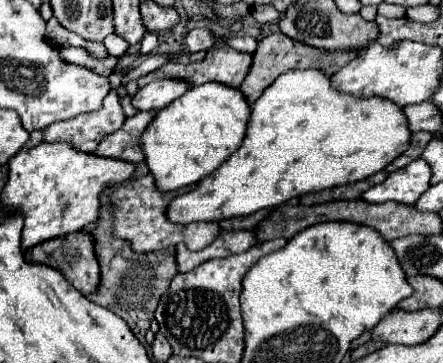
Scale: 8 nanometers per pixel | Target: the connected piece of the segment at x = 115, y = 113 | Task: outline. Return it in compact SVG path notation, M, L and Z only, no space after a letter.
M110 90L100 110L48 126L44 130L44 142L68 142L82 152L94 152L100 140L116 132L124 120L120 96L116 90Z

